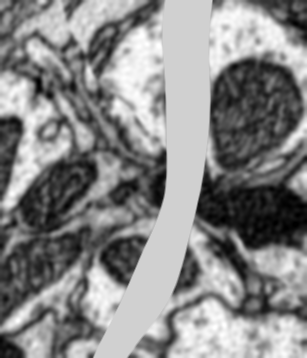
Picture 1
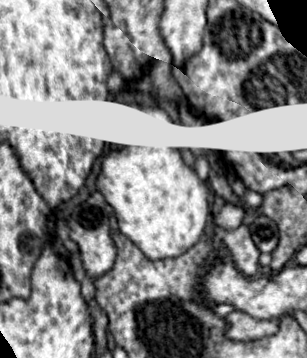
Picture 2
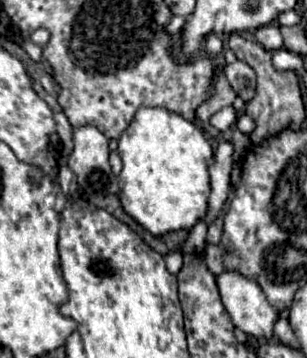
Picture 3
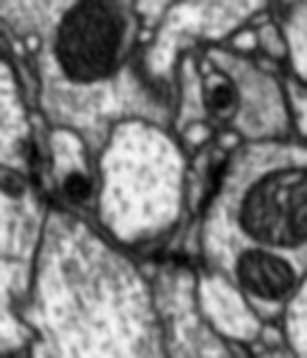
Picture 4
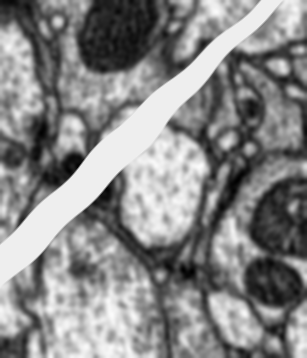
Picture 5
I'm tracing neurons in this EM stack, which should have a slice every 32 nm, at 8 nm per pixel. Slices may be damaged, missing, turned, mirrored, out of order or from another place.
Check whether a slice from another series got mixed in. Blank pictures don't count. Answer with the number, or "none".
1

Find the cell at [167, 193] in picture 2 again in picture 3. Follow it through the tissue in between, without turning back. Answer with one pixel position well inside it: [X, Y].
[163, 179]

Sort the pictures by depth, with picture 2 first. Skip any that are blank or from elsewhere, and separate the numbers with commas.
2, 4, 5, 3

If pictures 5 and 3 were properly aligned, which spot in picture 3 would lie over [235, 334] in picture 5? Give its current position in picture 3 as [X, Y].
[243, 316]

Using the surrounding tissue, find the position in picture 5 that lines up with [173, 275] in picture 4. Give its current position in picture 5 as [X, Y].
[181, 283]

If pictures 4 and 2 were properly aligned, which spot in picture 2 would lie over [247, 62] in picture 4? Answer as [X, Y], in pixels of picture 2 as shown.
[300, 240]

